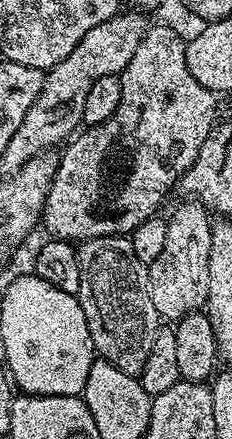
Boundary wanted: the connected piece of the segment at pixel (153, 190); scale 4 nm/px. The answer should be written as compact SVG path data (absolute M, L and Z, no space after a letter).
M147 26L145 37L140 45L136 45L136 53L132 53L132 61L128 61L121 73L122 96L120 105L116 105L116 113L112 113L112 117L99 127L86 127L81 134L69 140L70 148L61 152L40 218L41 226L46 226L47 236L67 241L85 241L109 235L129 236L143 221L155 218L157 211L154 210L165 201L170 190L173 192L177 188L179 179L192 161L196 161L196 153L200 153L204 137L208 137L216 122L216 95L200 85L188 71L186 42L170 27Z

